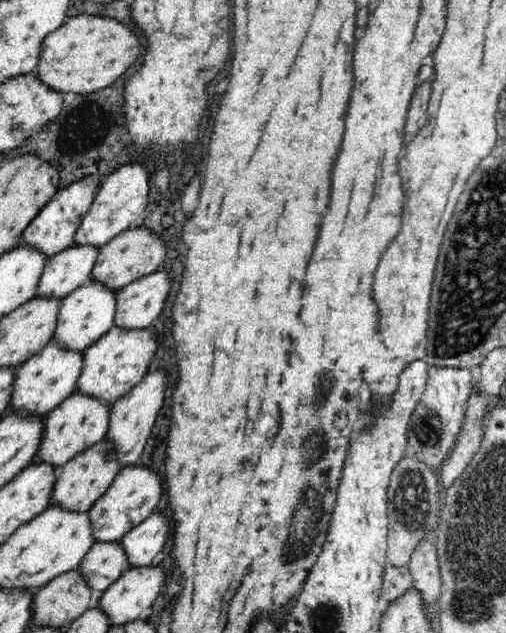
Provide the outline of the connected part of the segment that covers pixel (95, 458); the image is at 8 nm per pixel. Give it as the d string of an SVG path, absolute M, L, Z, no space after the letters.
M106 438L98 441L60 467L61 473L54 486L52 503L64 505L70 510L89 511L96 500L102 498L123 467L122 461L116 457L116 445Z

